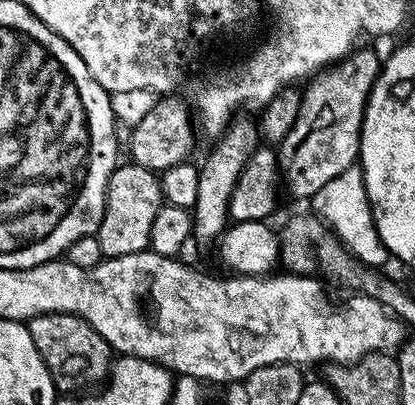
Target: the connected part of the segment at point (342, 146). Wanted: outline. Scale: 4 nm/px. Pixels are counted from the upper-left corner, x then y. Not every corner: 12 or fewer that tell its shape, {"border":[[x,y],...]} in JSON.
{"border":[[353,50],[303,85],[278,145],[307,201],[357,163],[381,57]]}

